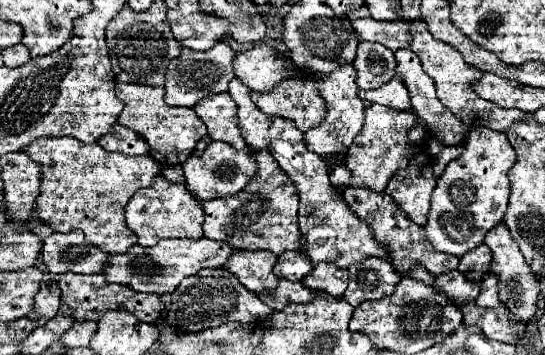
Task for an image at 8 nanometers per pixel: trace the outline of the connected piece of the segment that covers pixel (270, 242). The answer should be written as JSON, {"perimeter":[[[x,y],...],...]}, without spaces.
{"perimeter":[[[252,150],[252,158],[258,164],[254,180],[234,196],[214,198],[200,202],[206,214],[204,236],[210,240],[220,240],[232,244],[236,250],[270,250],[276,256],[286,250],[298,250],[300,246],[300,228],[298,228],[298,190],[284,170],[268,156],[268,152]]]}

